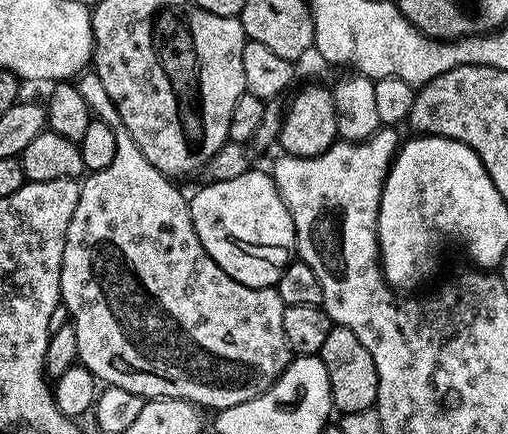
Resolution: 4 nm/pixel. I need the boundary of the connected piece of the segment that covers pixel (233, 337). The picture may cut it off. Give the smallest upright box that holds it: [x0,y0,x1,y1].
[60,69,292,409]

